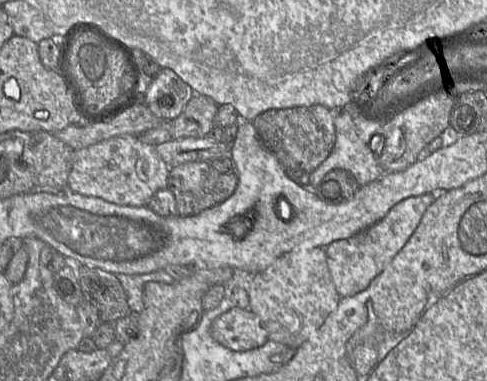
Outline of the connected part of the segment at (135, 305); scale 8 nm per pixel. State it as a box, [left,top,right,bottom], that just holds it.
[115,269,176,313]

